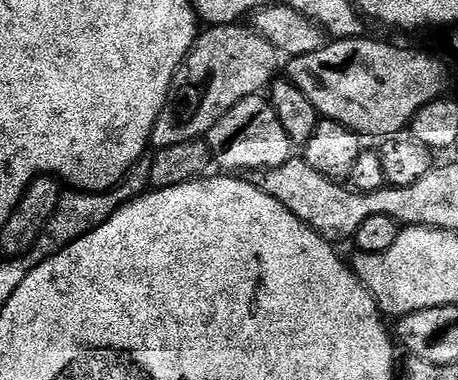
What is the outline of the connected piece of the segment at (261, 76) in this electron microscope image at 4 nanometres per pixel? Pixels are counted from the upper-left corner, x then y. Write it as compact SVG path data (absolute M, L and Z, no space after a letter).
M239 23L217 28L205 27L197 35L192 48L184 57L184 63L176 69L176 77L172 80L172 91L168 93L168 101L164 103L158 122L154 122L151 147L159 150L166 146L178 146L178 142L190 142L207 137L213 126L231 108L238 106L238 102L251 96L261 95L277 79L276 67L279 66L280 60L282 64L281 53L276 51L276 47L266 38L262 38L262 34L258 34L251 26Z

